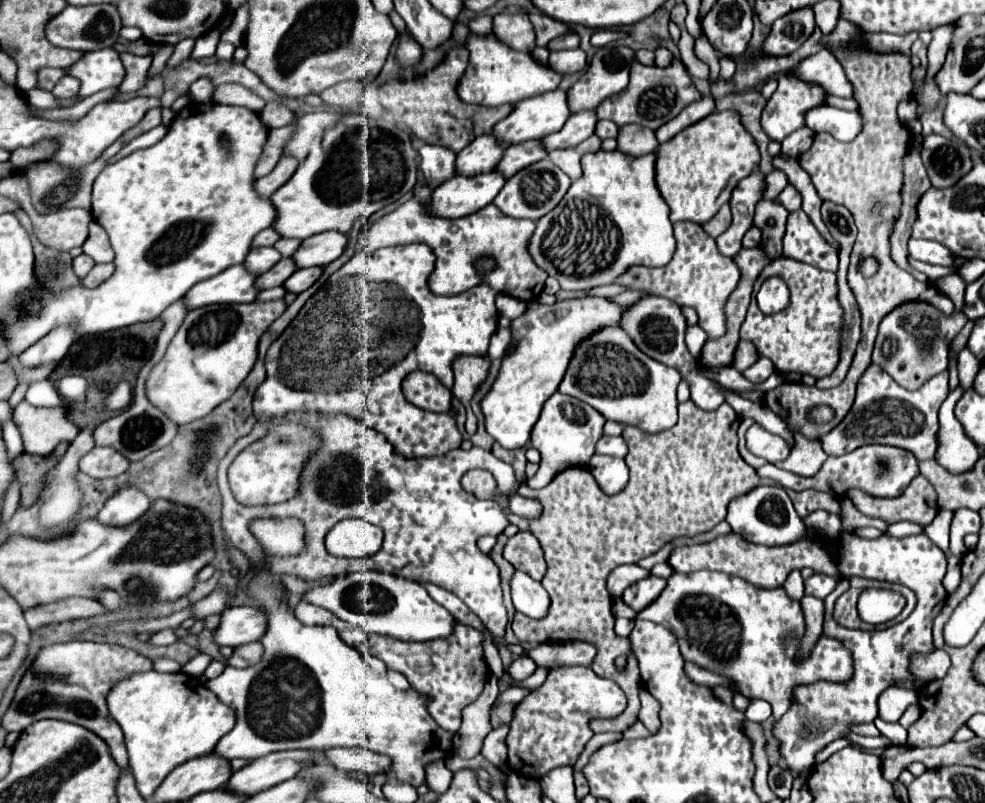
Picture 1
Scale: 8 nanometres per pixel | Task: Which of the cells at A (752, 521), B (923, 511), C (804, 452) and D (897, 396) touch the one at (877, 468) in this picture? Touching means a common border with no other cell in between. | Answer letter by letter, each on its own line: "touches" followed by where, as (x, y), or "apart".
A: touches (781, 486)
B: touches (880, 496)
C: touches (798, 473)
D: touches (880, 444)

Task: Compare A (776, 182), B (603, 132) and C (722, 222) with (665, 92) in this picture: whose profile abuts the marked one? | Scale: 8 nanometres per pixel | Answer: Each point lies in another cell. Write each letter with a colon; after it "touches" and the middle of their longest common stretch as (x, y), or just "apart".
A: apart
B: touches (611, 121)
C: apart

